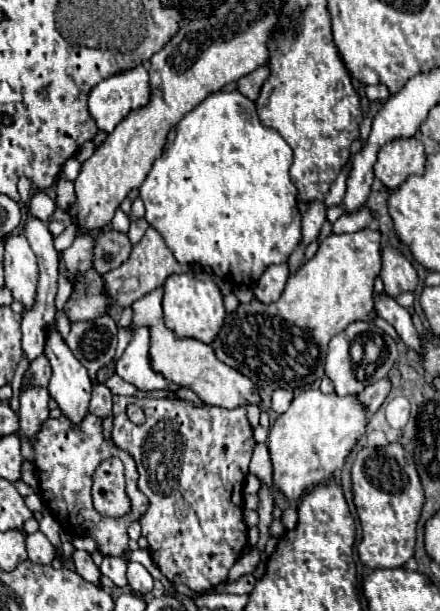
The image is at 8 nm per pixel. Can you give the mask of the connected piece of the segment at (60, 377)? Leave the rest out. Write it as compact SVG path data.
M53 327L49 331L45 355L47 355L47 359L51 361L51 367L53 367L53 375L51 375L51 381L49 381L49 387L47 387L49 395L57 401L59 409L71 421L71 425L79 427L81 421L89 415L89 401L91 401L91 379L87 375L87 369L73 357L73 353L69 351L65 341L61 339L61 335Z

